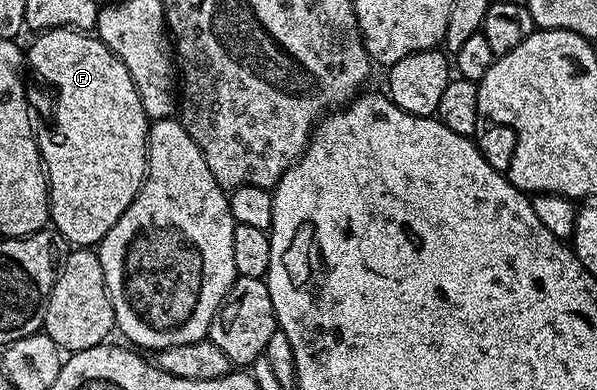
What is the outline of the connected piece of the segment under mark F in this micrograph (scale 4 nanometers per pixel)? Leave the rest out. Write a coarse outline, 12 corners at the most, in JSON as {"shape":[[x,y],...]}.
{"shape":[[52,28],[49,219],[97,246],[145,181],[150,121],[96,35]]}

